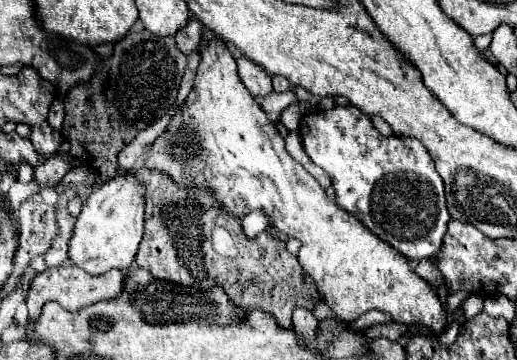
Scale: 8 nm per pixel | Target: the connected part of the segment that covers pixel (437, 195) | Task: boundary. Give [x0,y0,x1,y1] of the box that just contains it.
[300,106,450,260]

